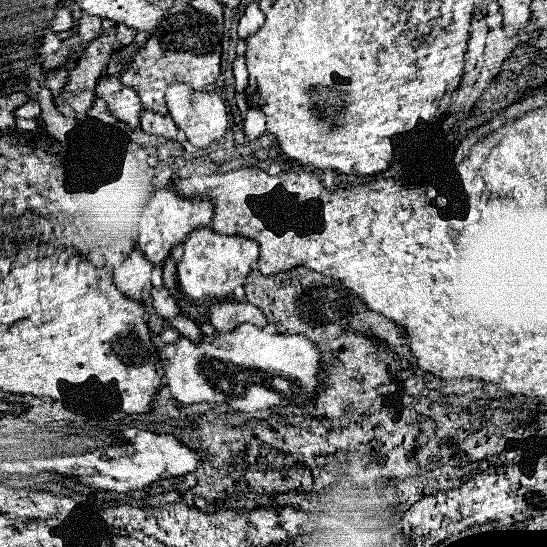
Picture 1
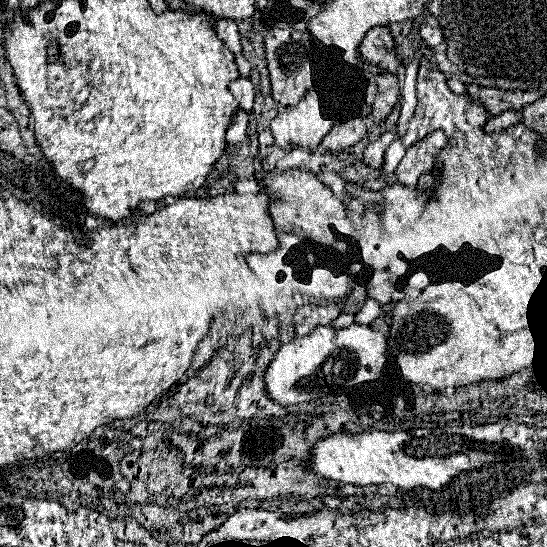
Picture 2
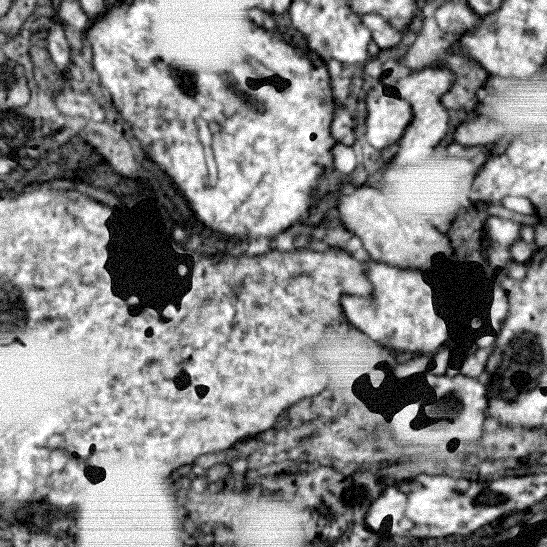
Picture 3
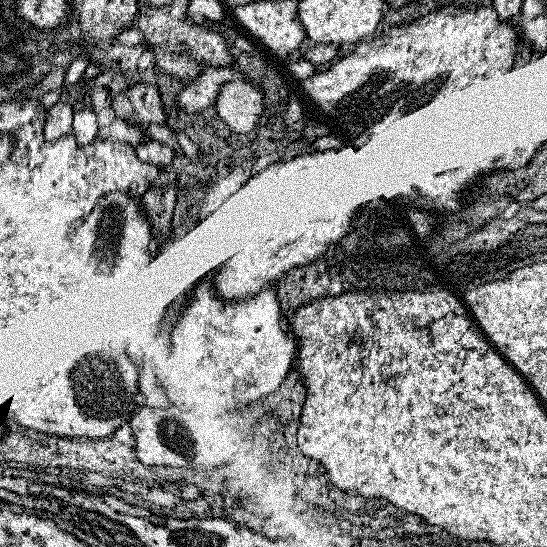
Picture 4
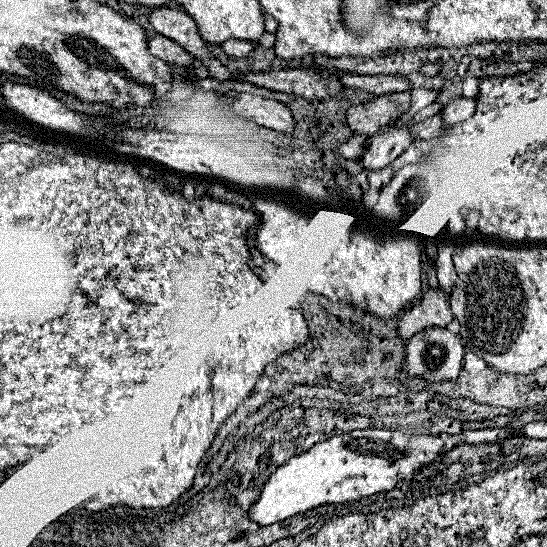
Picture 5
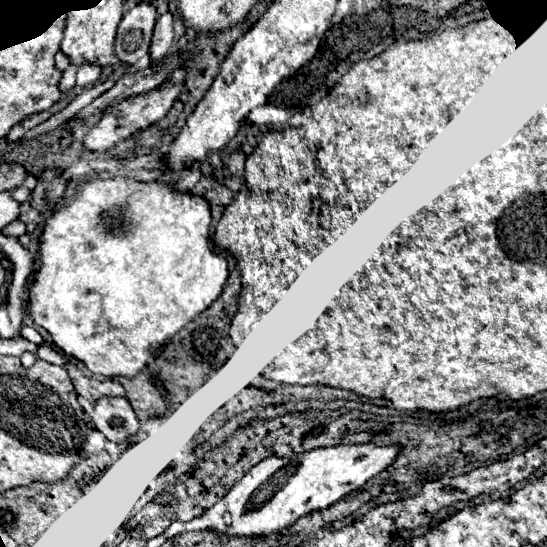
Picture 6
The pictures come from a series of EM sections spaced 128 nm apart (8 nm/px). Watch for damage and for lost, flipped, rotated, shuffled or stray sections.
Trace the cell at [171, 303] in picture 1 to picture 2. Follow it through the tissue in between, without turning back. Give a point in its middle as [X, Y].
[381, 283]

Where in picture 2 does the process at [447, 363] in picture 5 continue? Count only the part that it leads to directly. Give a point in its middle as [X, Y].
[353, 360]

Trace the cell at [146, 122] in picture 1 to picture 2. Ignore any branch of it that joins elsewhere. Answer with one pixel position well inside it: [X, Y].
[342, 137]

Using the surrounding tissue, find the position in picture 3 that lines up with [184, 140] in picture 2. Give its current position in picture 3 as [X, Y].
[295, 186]

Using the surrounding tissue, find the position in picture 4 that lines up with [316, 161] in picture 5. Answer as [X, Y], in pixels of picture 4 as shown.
[206, 142]

